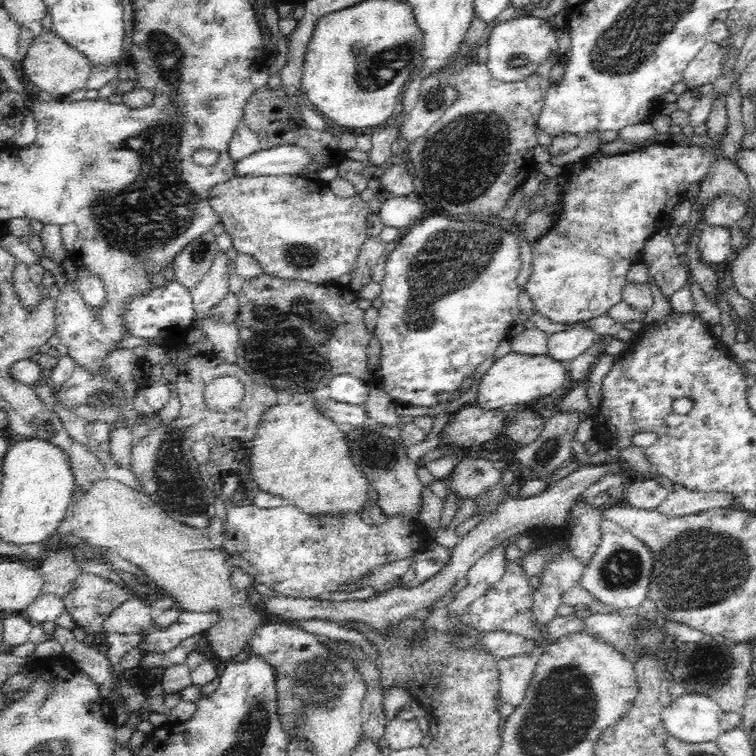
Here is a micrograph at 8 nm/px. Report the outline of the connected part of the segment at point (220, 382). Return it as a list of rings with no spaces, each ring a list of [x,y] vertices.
[[[222,376],[206,383],[201,396],[208,410],[232,414],[244,402],[244,383],[236,377]]]

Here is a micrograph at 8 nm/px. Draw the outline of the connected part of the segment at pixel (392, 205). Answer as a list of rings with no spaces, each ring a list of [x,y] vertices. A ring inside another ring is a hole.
[[[382,196],[380,199],[381,208],[379,217],[383,225],[388,228],[408,228],[413,224],[418,224],[418,220],[422,216],[420,203],[413,196]]]

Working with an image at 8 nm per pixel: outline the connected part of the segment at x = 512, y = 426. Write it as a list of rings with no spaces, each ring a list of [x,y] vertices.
[[[526,406],[524,410],[516,412],[511,421],[506,424],[504,432],[508,438],[514,440],[521,447],[530,445],[544,431],[547,418],[540,416],[538,410]]]

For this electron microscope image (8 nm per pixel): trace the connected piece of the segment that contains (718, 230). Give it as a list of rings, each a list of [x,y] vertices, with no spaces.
[[[700,223],[698,234],[698,252],[704,263],[713,265],[727,260],[730,252],[734,250],[732,242],[732,229],[728,225],[712,226]]]

